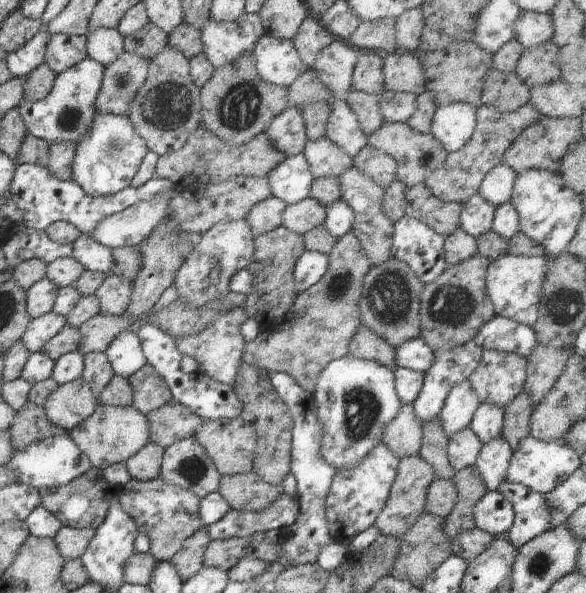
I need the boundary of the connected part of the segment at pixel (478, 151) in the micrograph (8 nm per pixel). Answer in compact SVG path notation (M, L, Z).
M527 103L514 112L501 113L493 106L478 106L476 109L476 128L471 139L457 151L445 158L443 165L432 171L424 184L436 198L444 202L463 203L479 193L484 176L490 169L501 163L503 154L511 147L517 136L534 124L542 115L531 104Z

